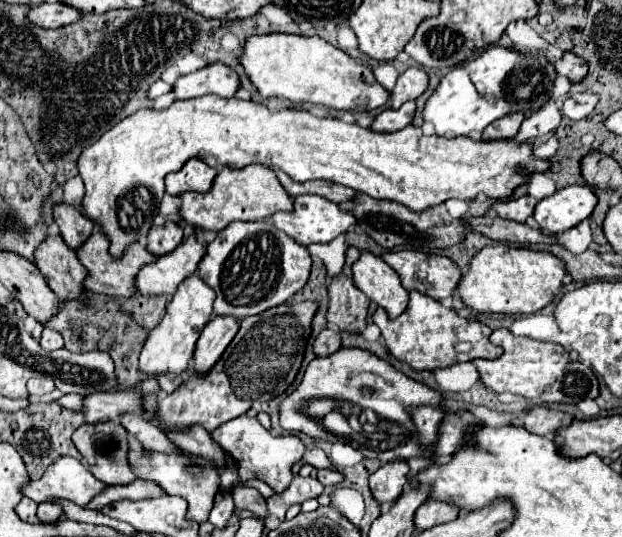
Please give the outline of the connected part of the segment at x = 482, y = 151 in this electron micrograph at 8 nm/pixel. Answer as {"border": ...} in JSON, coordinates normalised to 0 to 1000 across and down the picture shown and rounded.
{"border":[[[328,177],[312,188],[280,188],[264,207],[225,203],[222,210],[203,218],[125,292],[125,326],[138,345],[132,389],[138,404],[174,441],[180,479],[196,479],[206,456],[222,453],[238,438],[264,367],[264,330],[277,318],[289,318],[305,292],[322,292],[341,311],[395,311],[405,304],[441,307],[463,322],[473,337],[524,333],[569,356],[582,356],[601,371],[637,374],[662,393],[707,382],[717,371],[765,371],[772,359],[794,371],[814,371],[836,341],[842,341],[836,311],[846,311],[849,318],[881,315],[881,300],[859,292],[852,270],[842,266],[759,263],[756,255],[714,259],[704,251],[678,251],[678,244],[666,233],[633,248],[601,248],[537,218],[514,222],[495,207],[457,203],[434,210],[421,192],[389,188],[379,181],[357,184],[347,177]]]}

